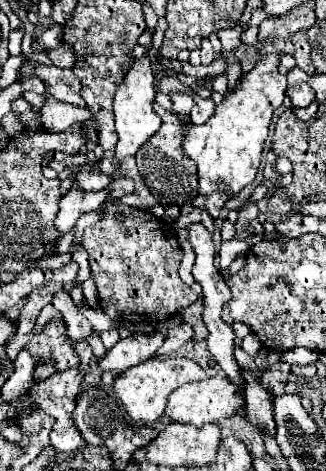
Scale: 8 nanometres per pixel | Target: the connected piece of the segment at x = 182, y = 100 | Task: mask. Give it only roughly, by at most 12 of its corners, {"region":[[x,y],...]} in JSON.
{"region":[[171,93],[173,111],[181,121],[193,107],[191,95]]}

